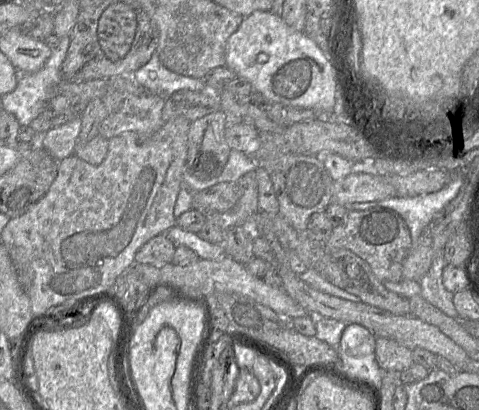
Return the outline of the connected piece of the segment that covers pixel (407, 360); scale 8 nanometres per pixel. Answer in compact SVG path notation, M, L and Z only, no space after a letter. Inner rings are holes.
M376 337L375 357L383 372L400 374L414 364L410 349L384 337Z

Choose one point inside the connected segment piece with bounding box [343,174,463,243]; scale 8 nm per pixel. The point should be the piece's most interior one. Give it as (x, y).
(418, 211)

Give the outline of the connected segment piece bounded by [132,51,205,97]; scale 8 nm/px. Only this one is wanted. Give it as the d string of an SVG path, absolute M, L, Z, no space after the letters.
M156 51L149 61L132 74L134 81L147 91L169 97L179 90L200 91L205 88L202 79L183 76L167 69Z

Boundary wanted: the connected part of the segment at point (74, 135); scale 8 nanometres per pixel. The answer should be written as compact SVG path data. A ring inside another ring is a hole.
M76 116L67 123L50 129L43 134L42 149L49 153L56 161L71 156L81 131L81 117Z

